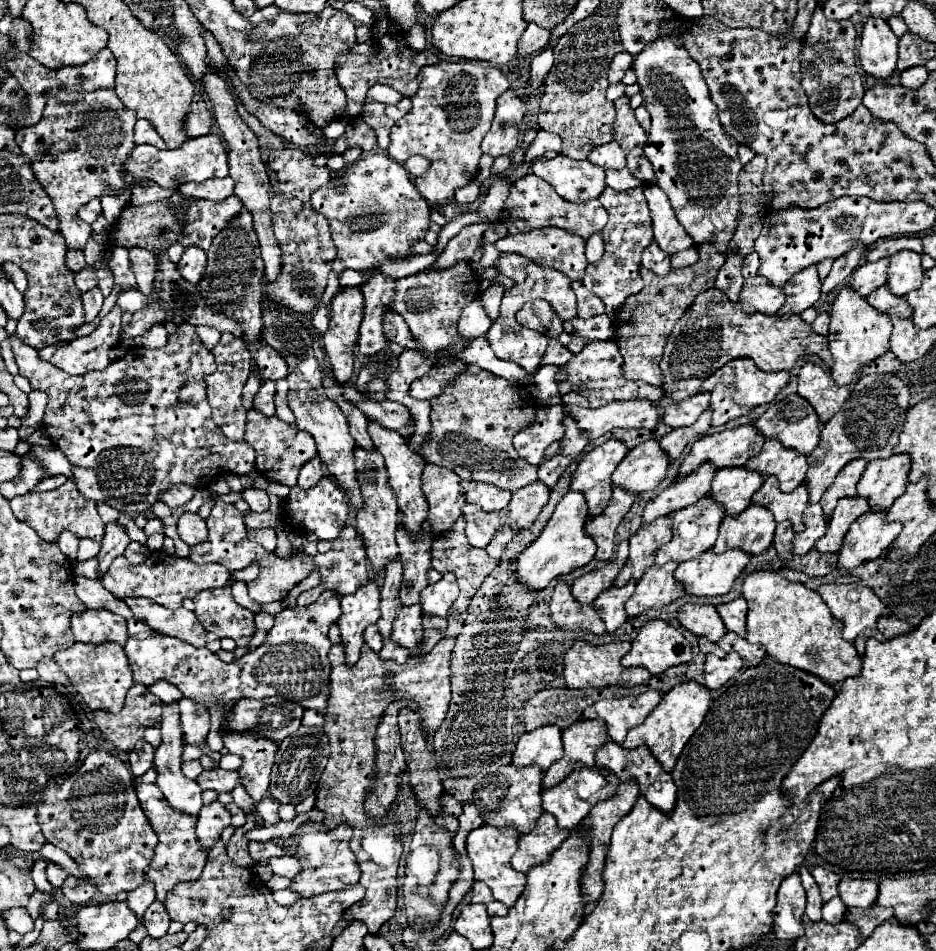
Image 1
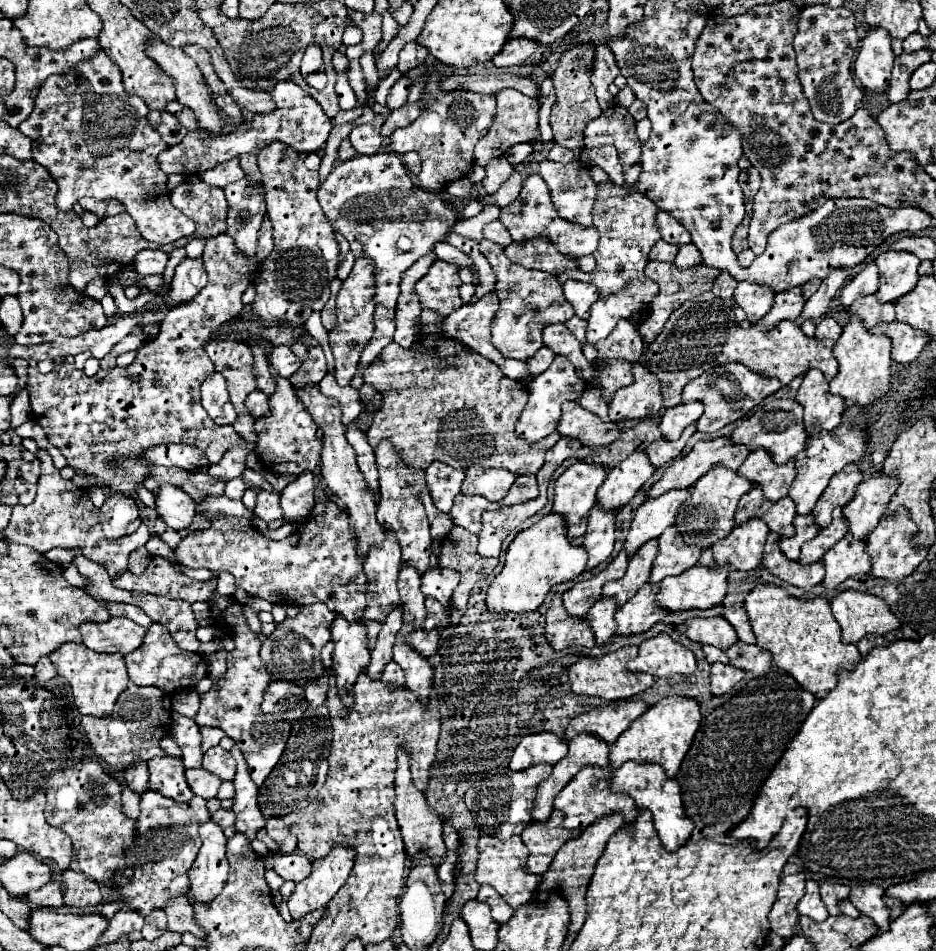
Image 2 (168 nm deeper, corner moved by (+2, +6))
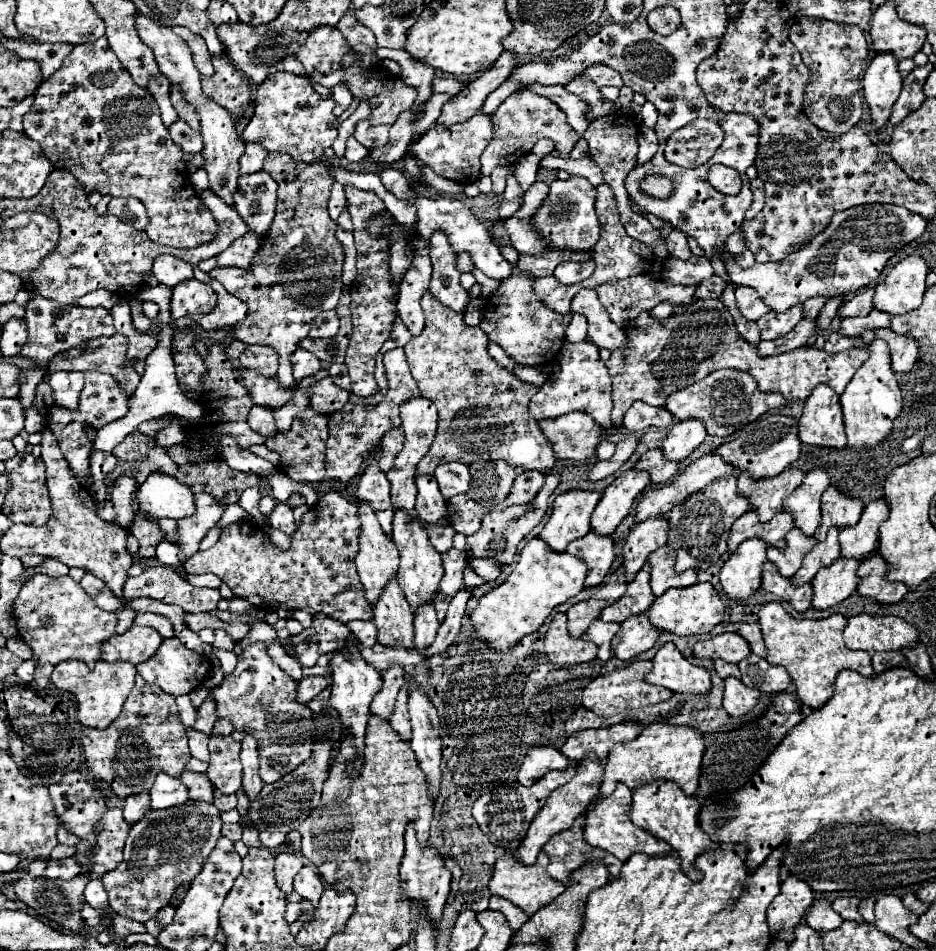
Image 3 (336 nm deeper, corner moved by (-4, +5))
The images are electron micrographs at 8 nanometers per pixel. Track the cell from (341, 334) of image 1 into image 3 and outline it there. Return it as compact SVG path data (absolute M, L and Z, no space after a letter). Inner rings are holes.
M350 185L344 187L346 199L348 199L348 211L352 215L354 223L354 241L358 249L358 275L354 283L350 285L350 311L352 311L352 337L346 349L346 365L350 371L352 379L352 393L360 397L368 397L376 393L376 381L374 381L374 363L376 363L376 353L384 345L384 341L390 337L392 331L392 321L394 321L394 311L396 311L396 297L398 289L392 289L392 277L388 273L388 239L386 237L372 237L368 233L368 219L372 215L384 213L384 203L372 193L372 191L360 191Z

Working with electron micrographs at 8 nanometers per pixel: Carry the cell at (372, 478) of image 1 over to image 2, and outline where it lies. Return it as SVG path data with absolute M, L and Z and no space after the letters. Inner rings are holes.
M386 530L386 542L380 548L370 550L364 562L364 572L368 578L366 620L376 620L382 624L386 616L402 604L396 588L400 566L400 546L394 542L394 534Z

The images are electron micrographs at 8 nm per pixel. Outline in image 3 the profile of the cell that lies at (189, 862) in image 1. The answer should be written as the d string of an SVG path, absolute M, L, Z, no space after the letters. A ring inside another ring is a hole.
M190 801L162 811L148 809L144 819L130 829L124 847L124 861L116 867L116 871L102 875L112 909L122 917L140 923L152 919L158 909L170 903L178 885L190 883L202 871L202 865L220 837L220 827L220 811L212 803Z

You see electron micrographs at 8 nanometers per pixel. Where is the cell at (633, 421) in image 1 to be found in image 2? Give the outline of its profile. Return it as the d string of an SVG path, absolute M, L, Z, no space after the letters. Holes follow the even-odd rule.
M564 402L562 418L558 422L558 434L580 440L582 446L606 446L620 438L622 430L618 422L602 422L596 414L584 410L577 402Z

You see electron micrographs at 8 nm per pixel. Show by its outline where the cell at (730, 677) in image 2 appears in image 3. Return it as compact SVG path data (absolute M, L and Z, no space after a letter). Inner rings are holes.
M728 677L724 679L724 709L730 715L744 715L758 703L760 691L746 687L740 679Z

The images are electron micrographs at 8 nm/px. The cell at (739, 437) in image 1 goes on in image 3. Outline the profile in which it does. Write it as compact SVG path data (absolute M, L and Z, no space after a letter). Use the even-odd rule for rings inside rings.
M716 453L698 457L682 471L682 475L676 475L664 487L646 491L642 495L636 509L636 523L648 517L666 515L672 507L680 505L688 495L698 493L714 479L728 477L728 475L738 475L738 471L730 463L724 463L724 459L720 459Z

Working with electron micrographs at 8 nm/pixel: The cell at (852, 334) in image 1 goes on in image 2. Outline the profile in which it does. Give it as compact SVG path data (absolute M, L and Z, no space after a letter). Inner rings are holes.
M852 316L844 326L842 336L834 346L834 356L840 364L840 372L830 382L830 392L840 396L846 408L866 408L890 392L890 340L886 340L884 334L870 334L862 322L858 322L858 316Z

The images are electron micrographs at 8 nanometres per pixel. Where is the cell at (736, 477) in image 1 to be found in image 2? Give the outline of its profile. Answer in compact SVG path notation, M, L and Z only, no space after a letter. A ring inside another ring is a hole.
M716 466L712 468L708 474L704 474L694 486L692 486L692 496L680 506L678 514L676 514L676 530L682 536L690 536L690 540L686 540L686 544L698 546L698 548L710 548L716 542L724 540L730 530L734 528L734 512L736 506L740 502L740 498L752 488L750 482L746 482L746 478L738 476L734 470Z

